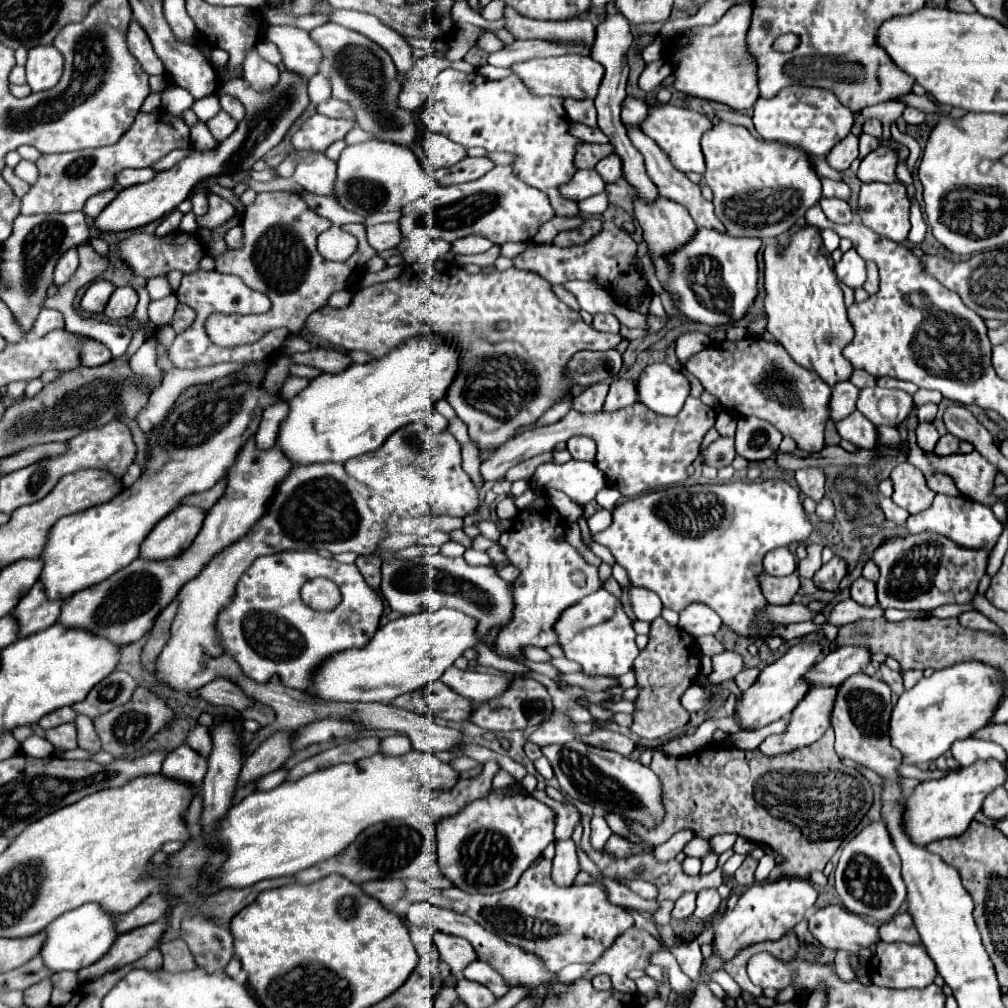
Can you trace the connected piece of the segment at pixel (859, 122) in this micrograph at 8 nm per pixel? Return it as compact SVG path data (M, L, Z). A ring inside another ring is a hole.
M888 101L871 107L867 107L860 112L859 117L855 120L851 132L857 137L860 137L863 133L862 127L864 122L867 119L875 118L881 121L883 124L883 134L881 136L881 140L887 141L891 137L891 123L901 117L904 109L905 104L899 101Z

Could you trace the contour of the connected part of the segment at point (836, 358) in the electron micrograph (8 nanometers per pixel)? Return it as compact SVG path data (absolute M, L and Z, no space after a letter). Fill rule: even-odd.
M803 226L787 246L769 244L765 258L765 308L767 332L771 332L787 350L787 354L803 368L815 370L829 386L849 380L853 368L843 358L843 348L851 342L853 330L847 322L843 290L835 278L831 262L821 254L821 228Z

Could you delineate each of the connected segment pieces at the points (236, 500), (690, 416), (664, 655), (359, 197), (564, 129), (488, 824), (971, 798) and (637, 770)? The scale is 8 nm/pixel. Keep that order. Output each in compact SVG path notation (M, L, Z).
M250 437L235 466L227 472L227 488L223 498L219 498L219 502L215 502L215 506L207 512L201 532L183 554L167 558L165 562L137 558L101 584L85 588L83 592L63 600L59 622L69 628L85 628L93 634L111 638L111 642L117 646L143 638L153 628L159 612L177 596L181 586L199 576L199 572L219 554L219 550L225 550L233 542L241 540L251 526L255 526L255 522L265 514L267 502L275 488L285 480L291 468L293 462L283 454L281 448L273 446L269 450L259 450L255 446L255 437Z
M689 396L683 410L671 418L651 414L651 410L647 410L647 406L639 406L639 402L615 414L583 414L573 410L551 426L535 428L517 438L511 438L505 442L505 446L481 462L479 472L483 484L497 482L505 478L505 472L511 466L537 454L551 452L557 442L567 442L571 436L589 436L597 444L595 464L607 476L607 486L619 490L625 496L639 496L643 492L657 491L687 480L687 466L697 458L701 440L713 428L715 418L715 410L693 396Z
M663 618L653 620L649 644L635 658L635 666L633 666L637 684L641 688L637 698L639 710L633 716L633 726L631 726L633 734L637 734L639 738L655 740L667 736L669 732L689 722L689 712L681 708L679 698L695 682L699 674L699 660L701 660L701 652L689 634L683 634L683 630L679 628L671 628Z
M373 138L361 144L347 146L341 152L337 160L333 196L343 208L361 216L369 216L373 212L401 210L405 204L415 202L423 194L427 194L431 186L435 186L435 182L431 182L431 176L423 170L423 166L407 146Z
M443 70L435 78L429 106L421 114L427 130L443 134L465 148L485 148L487 152L509 152L515 156L511 168L529 186L543 190L549 196L557 216L577 214L577 204L567 202L557 194L559 184L569 182L577 172L573 166L579 138L569 134L569 118L559 98L531 98L519 78L483 80L481 74L465 74Z
M523 788L515 796L503 796L501 790L493 790L491 796L467 804L459 814L437 824L439 868L453 886L469 894L509 890L531 862L541 856L545 846L555 840L553 824L553 810L527 796Z
M997 760L975 762L961 770L949 770L939 780L921 782L915 792L905 800L905 830L909 838L919 846L927 846L939 838L951 838L963 834L971 824L973 816L981 810L983 800L995 788L1007 782L1007 768Z
M571 740L567 744L547 744L541 748L541 752L551 762L555 778L569 798L591 804L603 812L619 814L625 818L625 822L637 822L645 830L651 830L645 826L645 822L651 822L655 826L663 822L665 808L661 780L649 766L643 766L639 760L577 740Z

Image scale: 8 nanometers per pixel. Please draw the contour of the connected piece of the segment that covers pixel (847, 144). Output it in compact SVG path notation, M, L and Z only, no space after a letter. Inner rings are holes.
M849 134L843 142L839 142L839 146L835 146L835 150L831 154L827 154L827 160L831 164L831 168L845 172L849 170L851 162L859 156L859 148L857 148L857 138L853 134Z

